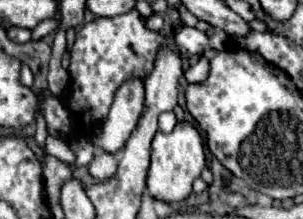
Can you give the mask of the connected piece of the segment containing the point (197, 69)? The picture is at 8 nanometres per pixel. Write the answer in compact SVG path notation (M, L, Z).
M201 56L199 62L185 72L185 78L187 78L189 84L199 84L199 82L203 82L207 76L209 76L209 60L207 60L205 56Z

